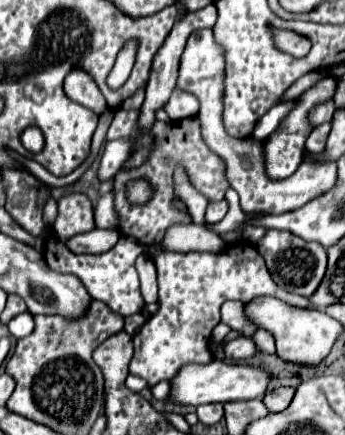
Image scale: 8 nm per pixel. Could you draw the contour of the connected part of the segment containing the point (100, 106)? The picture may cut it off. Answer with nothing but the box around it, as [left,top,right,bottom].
[65,67,107,115]

